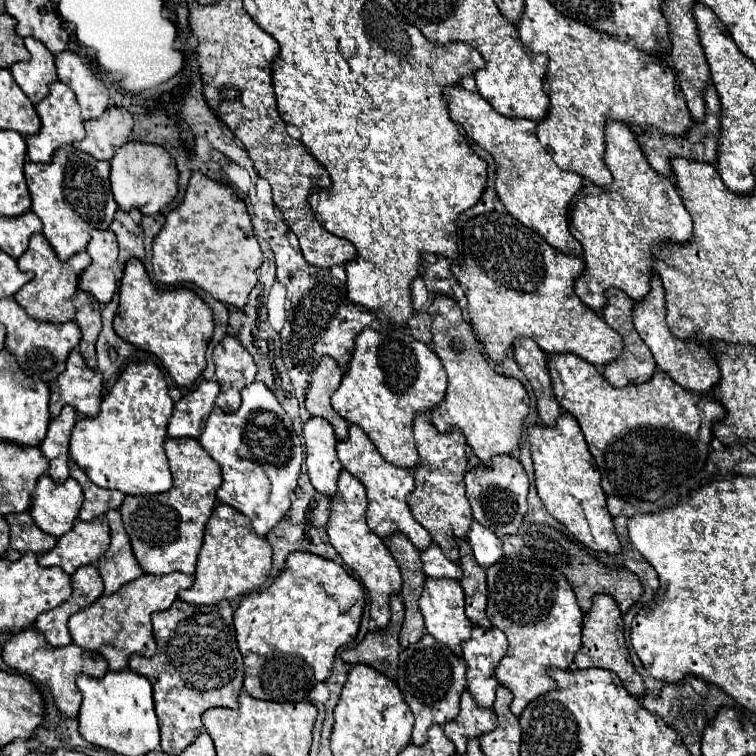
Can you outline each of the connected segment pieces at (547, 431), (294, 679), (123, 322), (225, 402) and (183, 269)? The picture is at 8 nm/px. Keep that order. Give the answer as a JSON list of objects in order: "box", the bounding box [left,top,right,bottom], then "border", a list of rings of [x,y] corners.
[{"box":[526,411,620,553],"border":[[[564,411],[564,415],[556,419],[556,425],[528,425],[526,433],[530,441],[530,455],[534,461],[538,497],[542,499],[548,513],[564,523],[584,547],[590,547],[592,551],[620,553],[620,541],[614,531],[612,515],[606,509],[606,495],[600,485],[600,473],[596,471],[576,419]]]},{"box":[234,553,364,701],"border":[[[290,553],[274,583],[262,591],[248,593],[234,611],[236,639],[244,657],[244,689],[262,701],[304,701],[316,683],[332,675],[336,651],[356,637],[364,603],[360,581],[340,563],[332,563],[314,553]]]},{"box":[114,261,214,387],"border":[[[130,261],[124,267],[120,281],[120,305],[114,317],[114,331],[128,343],[154,353],[168,375],[180,387],[192,387],[192,383],[206,369],[206,347],[214,331],[212,309],[190,289],[158,289],[152,285],[144,263]]]},{"box":[212,335,256,413],"border":[[[226,335],[214,347],[212,355],[216,365],[216,381],[220,383],[216,407],[226,413],[234,413],[240,407],[240,391],[254,381],[256,365],[252,355],[232,335]]]},{"box":[152,171,262,307],"border":[[[200,171],[192,173],[184,201],[180,207],[168,213],[166,225],[154,239],[154,255],[152,255],[152,267],[154,267],[154,277],[158,283],[164,285],[178,285],[178,283],[196,283],[202,287],[206,293],[210,293],[216,301],[232,307],[244,307],[248,301],[250,291],[254,289],[258,277],[256,269],[262,265],[262,249],[254,237],[250,213],[244,205],[244,201],[236,199],[236,191],[212,181],[210,177],[202,175]]]}]

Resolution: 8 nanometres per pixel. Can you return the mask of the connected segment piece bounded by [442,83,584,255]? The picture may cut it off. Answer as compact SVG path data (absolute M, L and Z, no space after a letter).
M460 83L446 85L442 95L448 103L450 119L458 123L466 135L496 161L494 187L506 211L522 225L544 237L554 249L568 255L582 255L582 245L568 229L568 203L582 189L584 179L572 171L560 169L554 163L554 159L538 143L536 121L500 115L486 99L482 99L478 93L466 91Z

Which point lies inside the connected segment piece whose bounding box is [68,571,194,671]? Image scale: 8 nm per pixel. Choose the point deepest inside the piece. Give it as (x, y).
(117, 625)

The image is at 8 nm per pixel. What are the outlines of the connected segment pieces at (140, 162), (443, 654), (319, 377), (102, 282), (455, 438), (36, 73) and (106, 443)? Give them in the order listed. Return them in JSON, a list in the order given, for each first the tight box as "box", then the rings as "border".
[{"box":[110,141,178,215],"border":[[[128,141],[116,149],[116,155],[110,161],[110,185],[114,199],[122,211],[132,207],[140,209],[144,215],[154,215],[178,195],[178,169],[174,157],[160,145]]]},{"box":[396,633,466,745],"border":[[[426,633],[416,645],[412,645],[412,649],[404,649],[400,653],[396,683],[402,689],[404,699],[416,719],[412,729],[412,743],[422,745],[426,741],[426,731],[430,725],[444,725],[458,715],[460,695],[466,689],[466,663],[462,657],[454,655],[448,647],[440,645],[440,641]]]},{"box":[304,357,348,441],"border":[[[322,357],[320,365],[312,373],[304,405],[312,415],[328,419],[328,423],[334,427],[336,439],[344,441],[348,435],[348,423],[330,405],[330,395],[340,385],[340,381],[342,381],[342,371],[338,363],[332,357]]]},{"box":[80,229,118,305],"border":[[[92,229],[92,239],[86,247],[92,257],[92,265],[80,273],[80,289],[92,293],[102,305],[106,305],[116,291],[114,265],[118,259],[116,235],[112,231]]]},{"box":[408,413,472,561],"border":[[[424,413],[414,417],[414,441],[420,455],[420,465],[412,469],[416,489],[408,495],[408,505],[414,519],[432,535],[440,545],[444,555],[450,561],[458,561],[458,543],[456,539],[466,539],[466,533],[472,525],[472,513],[468,499],[464,495],[464,471],[468,469],[468,445],[464,435],[458,429],[440,433]]]},{"box":[10,37,58,105],"border":[[[26,37],[24,43],[26,49],[30,51],[30,59],[12,65],[10,73],[14,75],[20,89],[28,95],[28,99],[36,105],[48,95],[48,85],[58,79],[56,65],[54,65],[54,55],[48,51],[48,47],[42,41]]]},{"box":[70,363,174,495],"border":[[[130,363],[104,397],[98,417],[76,421],[70,439],[70,457],[98,487],[118,489],[126,495],[166,493],[172,487],[172,475],[164,441],[172,411],[174,401],[156,363]]]}]

